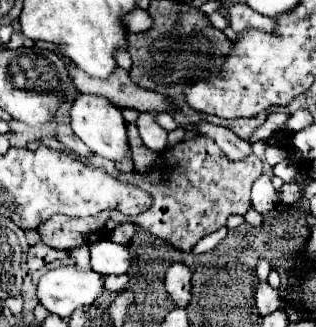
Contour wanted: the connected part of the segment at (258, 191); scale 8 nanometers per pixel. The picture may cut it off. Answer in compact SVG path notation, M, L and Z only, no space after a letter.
M263 174L259 180L255 180L255 184L253 184L253 192L251 192L251 198L257 198L257 200L255 200L255 210L259 210L261 214L265 214L265 212L269 212L269 210L275 208L279 196L277 196L275 188L271 186L269 176Z

